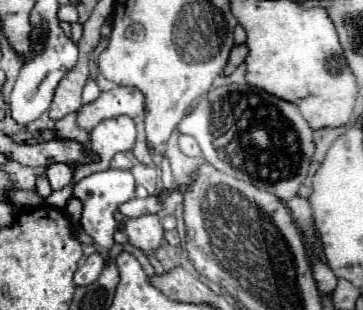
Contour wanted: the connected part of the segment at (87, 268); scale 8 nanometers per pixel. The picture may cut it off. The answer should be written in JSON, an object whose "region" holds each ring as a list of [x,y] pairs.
{"region":[[[98,253],[90,255],[90,257],[78,267],[78,271],[74,273],[74,285],[76,285],[76,287],[86,287],[86,285],[94,283],[94,281],[98,279],[98,275],[100,275],[102,269],[104,269],[104,259],[100,259]]]}

